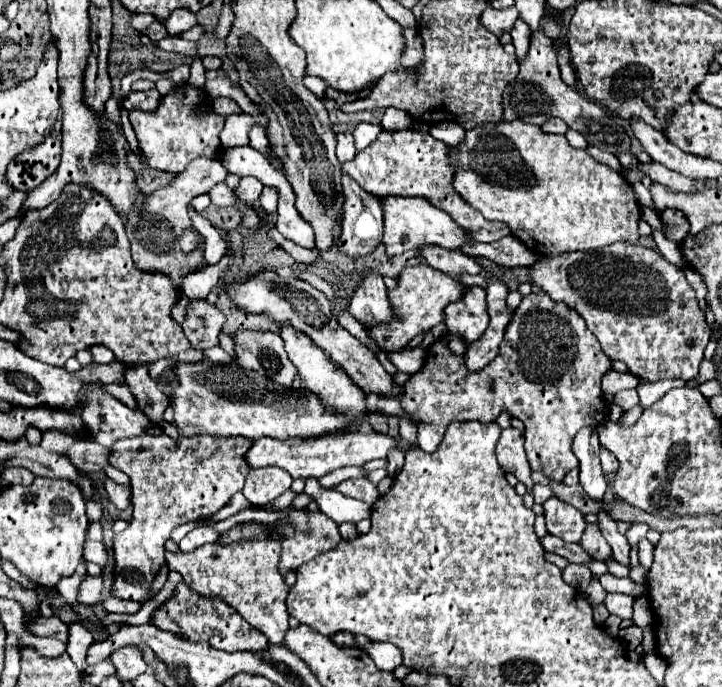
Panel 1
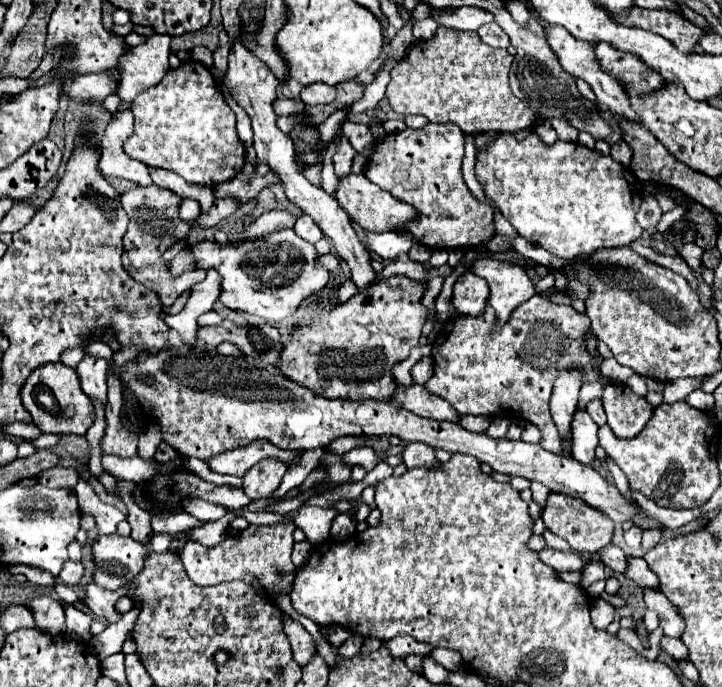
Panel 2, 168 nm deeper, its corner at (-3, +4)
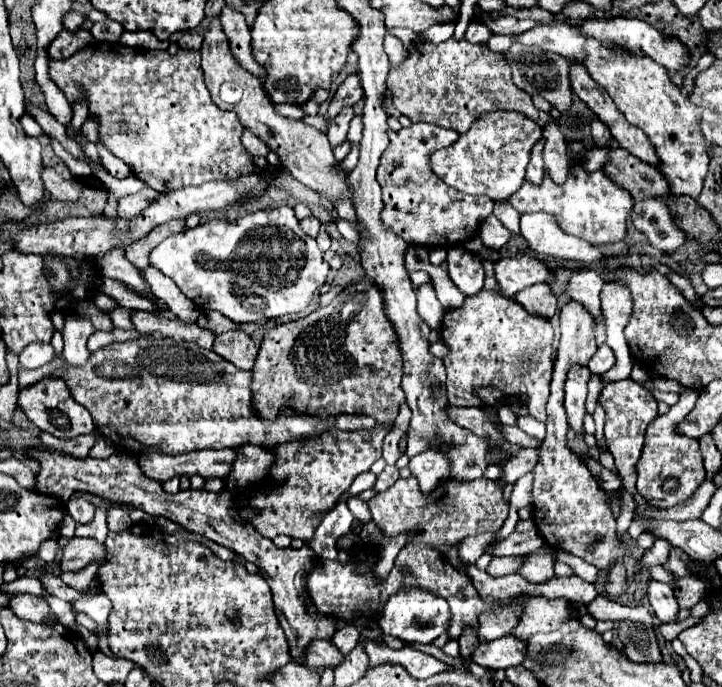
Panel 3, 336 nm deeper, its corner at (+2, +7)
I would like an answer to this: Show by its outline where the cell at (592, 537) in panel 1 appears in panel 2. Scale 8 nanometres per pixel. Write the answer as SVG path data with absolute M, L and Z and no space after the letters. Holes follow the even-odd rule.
M609 545L609 547L603 547L599 553L603 557L603 563L609 565L615 573L625 573L627 571L627 555L623 553L623 549L619 549L615 545Z

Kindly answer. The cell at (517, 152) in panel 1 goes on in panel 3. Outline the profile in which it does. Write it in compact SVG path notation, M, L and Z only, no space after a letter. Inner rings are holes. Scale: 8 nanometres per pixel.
M574 158L574 162L568 168L568 178L564 184L556 184L548 172L544 172L542 184L532 184L524 180L522 188L516 192L516 196L508 198L508 202L520 212L548 212L556 218L562 232L578 236L592 246L602 246L608 242L620 242L626 236L626 222L628 214L634 206L634 200L624 188L620 188L606 172L596 170L588 172L582 166L582 158Z

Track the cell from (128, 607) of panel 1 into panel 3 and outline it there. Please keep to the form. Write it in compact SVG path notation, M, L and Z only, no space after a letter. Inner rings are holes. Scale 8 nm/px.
M94 596L94 598L84 598L74 602L74 612L84 612L90 616L94 622L106 626L108 622L108 612L112 612L112 604L106 596Z

